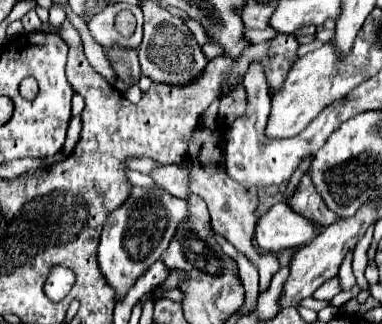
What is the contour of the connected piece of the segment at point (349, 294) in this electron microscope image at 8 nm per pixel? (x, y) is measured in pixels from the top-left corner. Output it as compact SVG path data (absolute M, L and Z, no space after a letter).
M355 285L353 289L350 289L349 291L342 291L331 300L331 305L340 308L347 301L356 298L360 291L361 289L358 285Z

